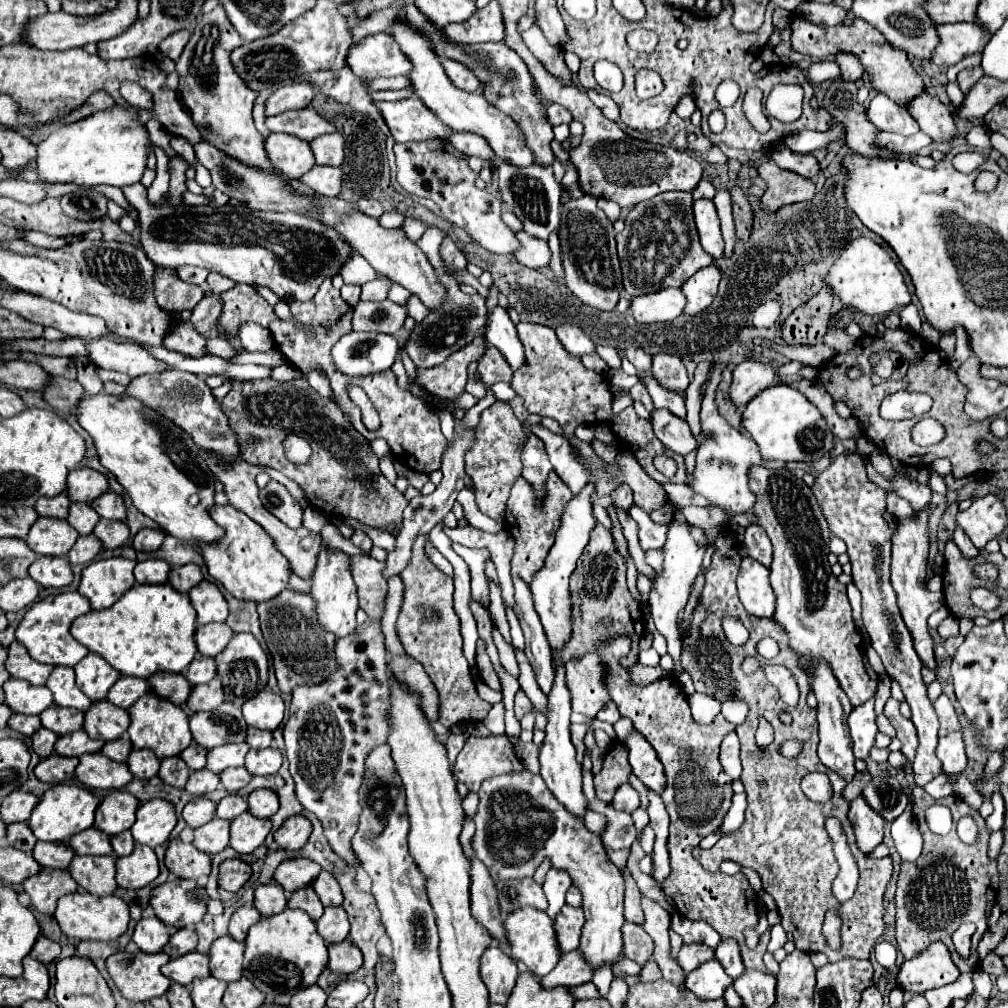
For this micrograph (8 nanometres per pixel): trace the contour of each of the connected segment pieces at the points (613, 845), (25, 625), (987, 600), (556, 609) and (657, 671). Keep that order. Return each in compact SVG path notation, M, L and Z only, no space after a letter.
M582 774L583 793L588 801L588 808L606 817L606 827L602 831L602 841L608 849L626 849L636 841L636 827L630 813L612 809L610 803L600 801L595 794L593 774Z
M66 591L58 595L48 595L46 599L38 601L32 605L32 609L24 615L22 623L16 629L16 639L28 649L30 657L36 659L38 663L48 663L48 665L64 665L64 667L74 667L82 657L86 657L88 649L80 645L72 635L70 635L70 623L86 615L90 611L90 601L82 597L76 591Z
M978 587L972 591L972 603L980 609L994 609L998 605L998 595L986 587Z
M590 481L584 485L584 489L578 495L574 495L566 503L552 553L548 553L546 565L534 575L534 581L529 584L532 595L534 595L536 611L542 619L542 627L546 631L546 637L548 637L552 651L560 651L564 641L568 641L568 637L570 637L570 589L568 589L568 581L570 581L570 575L576 567L580 553L588 545L592 529L596 527L596 517L592 513L594 491L596 491L596 485L594 485L594 481Z
M634 663L632 667L626 669L630 679L636 683L636 685L650 685L652 681L656 679L662 679L662 677L668 677L672 675L670 671L664 671L662 667L648 667L648 665L642 665L642 663Z

